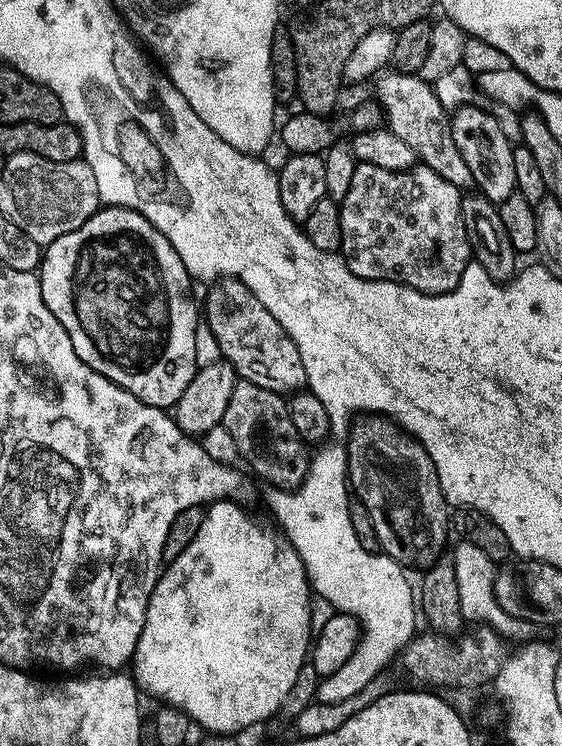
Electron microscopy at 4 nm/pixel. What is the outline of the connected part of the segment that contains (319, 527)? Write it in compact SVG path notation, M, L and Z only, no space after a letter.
M325 443L320 453L313 455L308 461L308 473L299 488L295 490L281 490L275 486L269 487L268 504L276 515L275 523L282 529L283 535L298 550L308 572L308 583L312 590L320 595L337 611L350 614L360 623L361 634L354 654L341 669L323 677L316 686L316 699L319 704L341 704L347 698L353 697L358 691L377 679L380 673L396 655L403 651L405 645L417 633L416 616L418 620L418 606L416 592L405 572L405 567L384 553L368 549L361 544L361 540L354 530L348 517L350 503L350 485L348 482L348 449L343 443Z

